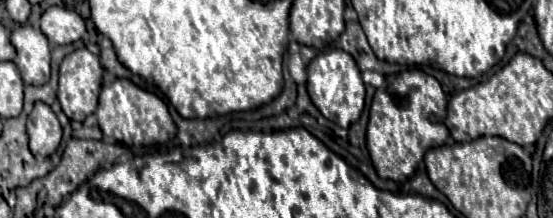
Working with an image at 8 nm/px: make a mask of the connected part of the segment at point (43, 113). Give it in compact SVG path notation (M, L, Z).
M35 102L35 108L27 118L27 134L33 154L51 156L57 150L61 142L61 124L47 104Z

